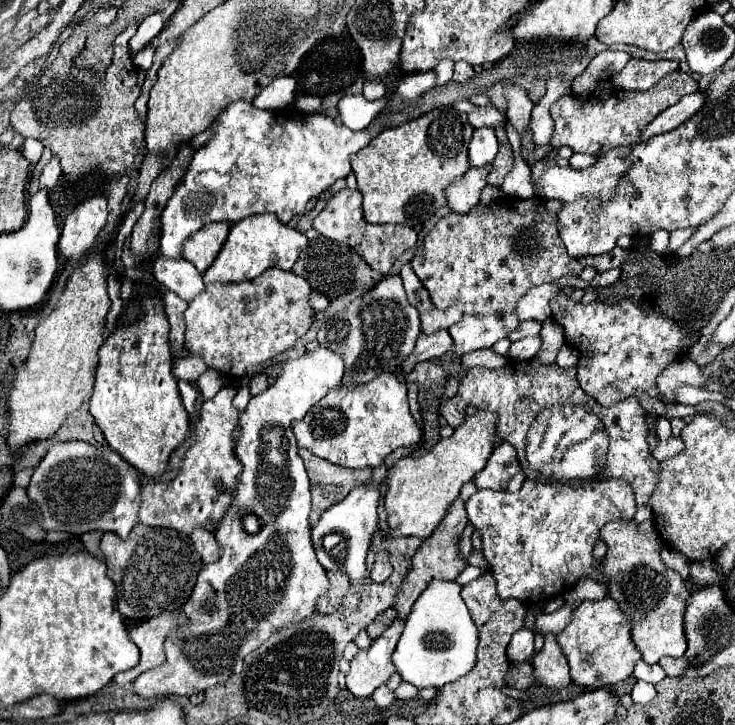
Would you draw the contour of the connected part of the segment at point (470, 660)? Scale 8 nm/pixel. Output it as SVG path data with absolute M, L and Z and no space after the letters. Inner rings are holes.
M434 580L414 602L412 612L406 618L404 632L392 654L396 672L404 682L416 688L442 688L466 676L476 664L478 652L478 628L470 618L470 612L460 596L462 586L458 582Z

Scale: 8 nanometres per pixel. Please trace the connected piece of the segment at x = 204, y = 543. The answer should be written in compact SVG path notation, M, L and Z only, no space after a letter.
M198 526L198 528L192 530L190 538L192 538L194 548L200 554L200 558L202 558L204 564L216 562L220 558L220 546L218 546L218 542L216 542L216 538L214 538L212 532L208 532L206 528Z

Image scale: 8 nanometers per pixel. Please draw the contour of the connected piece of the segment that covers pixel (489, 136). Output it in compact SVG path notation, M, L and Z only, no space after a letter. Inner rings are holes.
M478 128L478 130L474 130L472 142L468 146L470 166L482 168L486 164L492 164L496 152L498 152L498 140L494 136L494 130L492 128Z

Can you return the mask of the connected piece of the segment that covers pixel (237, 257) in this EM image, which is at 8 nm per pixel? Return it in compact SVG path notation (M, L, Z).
M274 214L248 216L230 228L230 234L228 234L220 254L216 256L214 264L204 272L204 284L212 284L212 282L230 284L230 282L252 280L268 268L292 270L298 254L306 248L306 244L308 244L308 240L304 234L282 224Z

